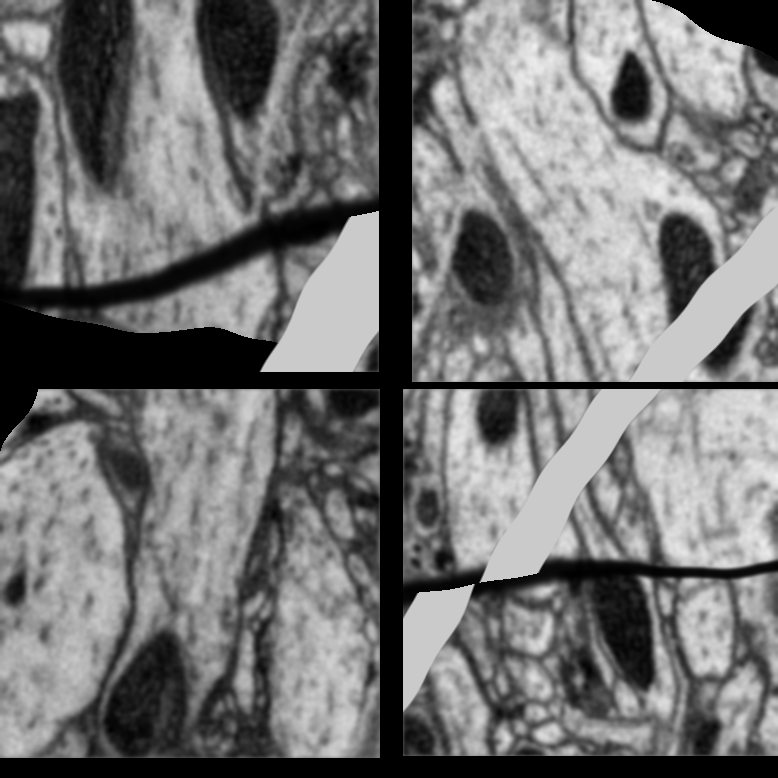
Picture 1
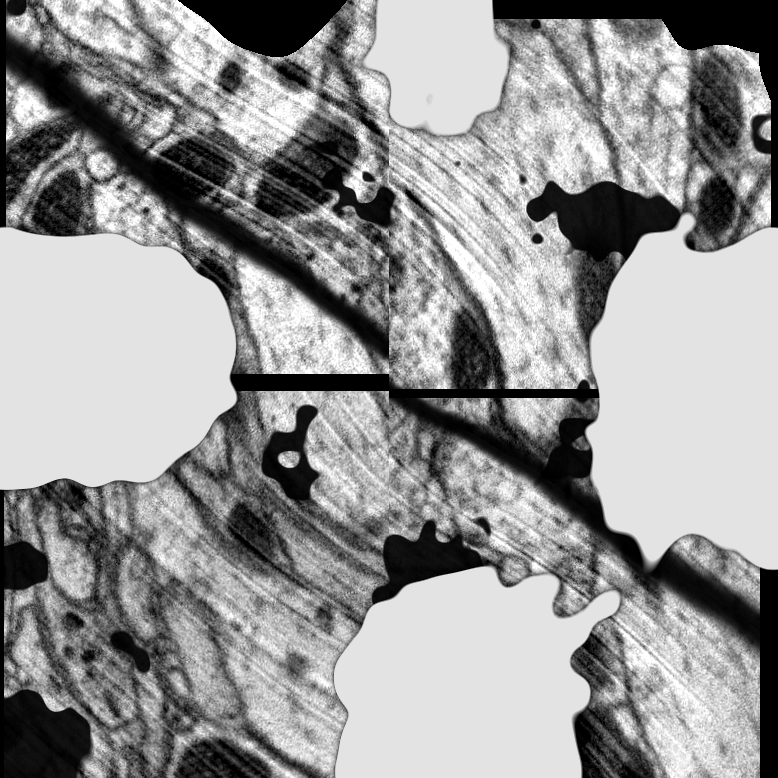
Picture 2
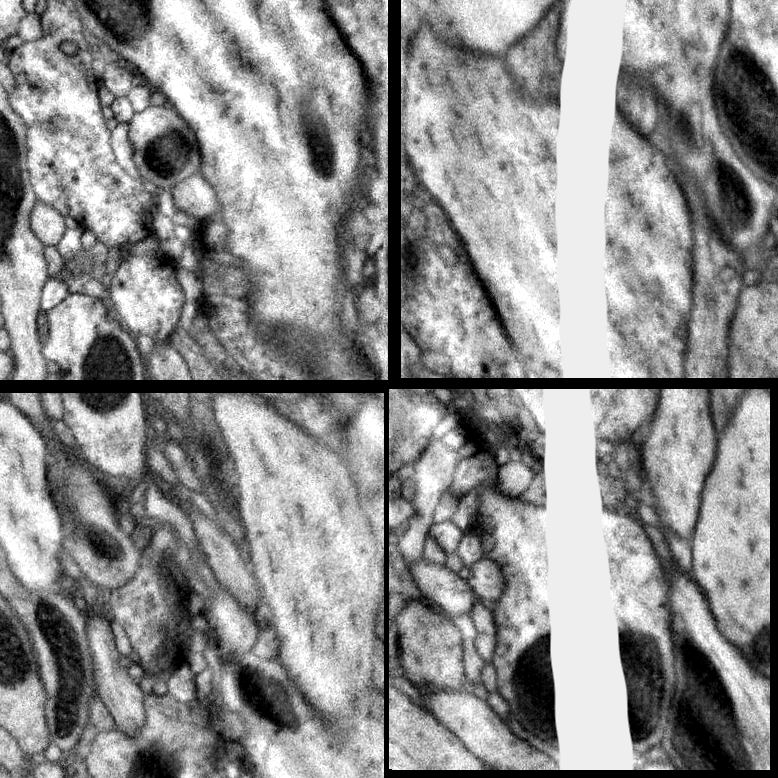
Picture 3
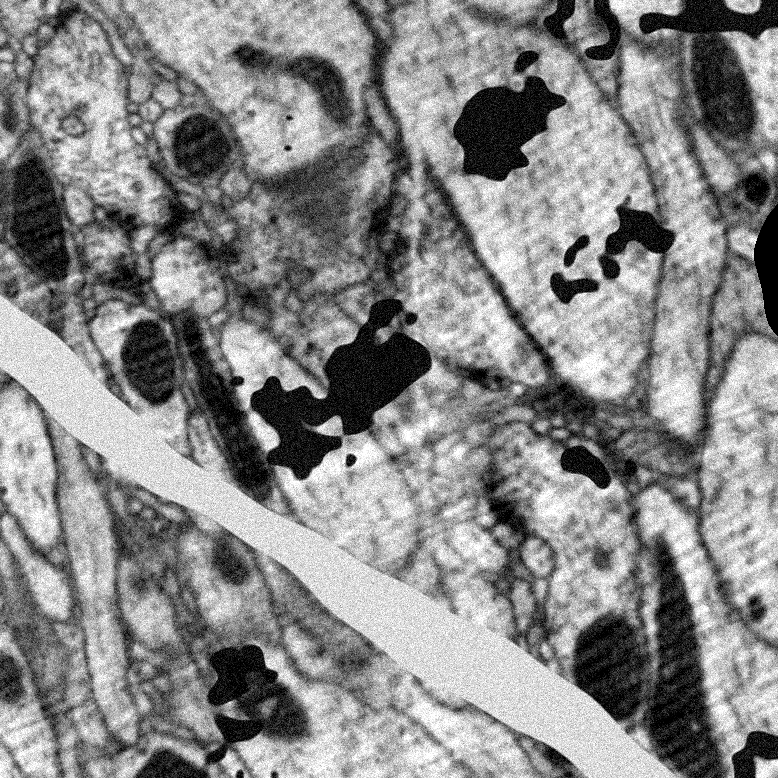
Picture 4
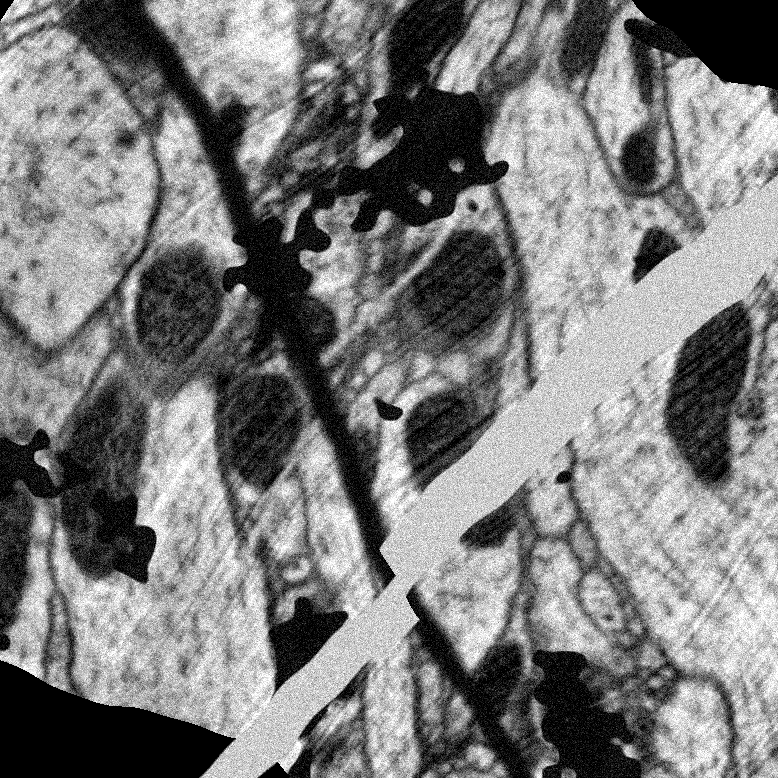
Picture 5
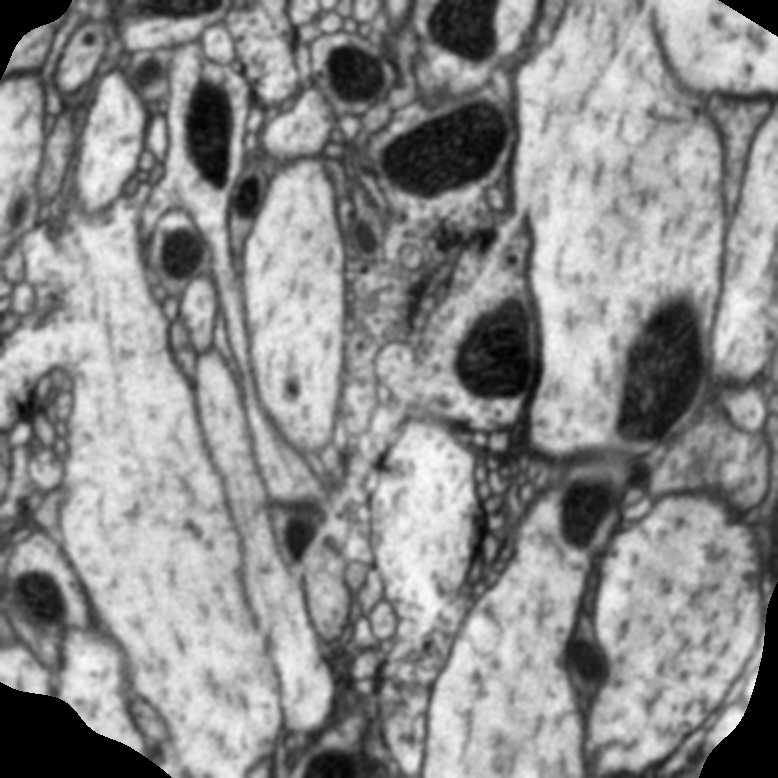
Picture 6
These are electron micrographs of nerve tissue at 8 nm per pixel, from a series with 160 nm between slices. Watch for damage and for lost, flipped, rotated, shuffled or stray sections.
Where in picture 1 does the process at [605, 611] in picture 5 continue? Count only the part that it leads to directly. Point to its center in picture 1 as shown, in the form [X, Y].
[629, 528]

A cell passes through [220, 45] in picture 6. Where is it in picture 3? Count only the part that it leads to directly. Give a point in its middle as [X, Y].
[47, 223]

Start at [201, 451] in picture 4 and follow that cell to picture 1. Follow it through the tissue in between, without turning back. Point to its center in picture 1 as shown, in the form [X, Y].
[609, 493]

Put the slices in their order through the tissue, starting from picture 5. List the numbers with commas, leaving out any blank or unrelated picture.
5, 1, 6, 2, 4, 3

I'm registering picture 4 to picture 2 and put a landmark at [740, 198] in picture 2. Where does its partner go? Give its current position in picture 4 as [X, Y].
[765, 153]

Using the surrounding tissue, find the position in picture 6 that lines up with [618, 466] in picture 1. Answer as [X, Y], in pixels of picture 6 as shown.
[192, 301]

